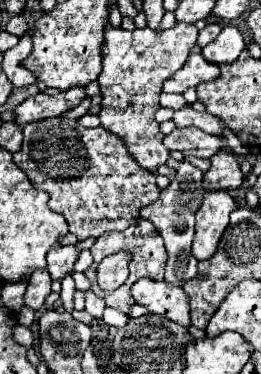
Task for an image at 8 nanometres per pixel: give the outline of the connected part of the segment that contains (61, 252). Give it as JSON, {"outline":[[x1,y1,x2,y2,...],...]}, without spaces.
{"outline":[[75,245,51,249,47,253,47,271,51,279,61,281,65,275,69,275,73,271,73,263,77,261,77,257,79,257,79,249]]}

